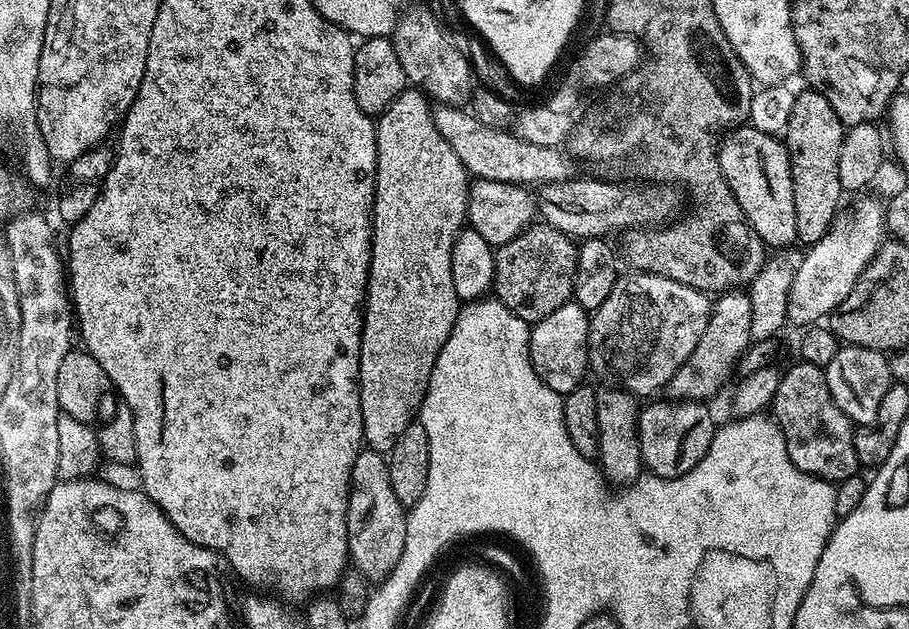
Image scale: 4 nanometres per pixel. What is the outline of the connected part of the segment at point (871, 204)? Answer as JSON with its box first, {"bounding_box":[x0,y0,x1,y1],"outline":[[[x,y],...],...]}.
{"bounding_box":[787,195,888,326],"outline":[[[868,195],[855,197],[852,204],[841,207],[830,230],[818,242],[809,245],[804,258],[802,256],[799,259],[787,303],[788,320],[791,323],[812,326],[830,316],[846,295],[850,294],[862,270],[886,242],[888,231],[885,203]]]}

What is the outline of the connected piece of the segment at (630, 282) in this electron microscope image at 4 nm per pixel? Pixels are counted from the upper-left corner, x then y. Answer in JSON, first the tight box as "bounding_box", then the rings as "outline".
{"bounding_box":[588,270,711,398],"outline":[[[635,270],[629,271],[630,274],[619,275],[616,279],[613,289],[610,290],[609,297],[607,297],[598,308],[595,309],[589,317],[588,324],[588,366],[591,375],[596,376],[602,380],[601,383],[622,388],[624,391],[631,392],[632,395],[643,398],[655,395],[662,386],[667,387],[673,378],[673,374],[677,372],[684,364],[686,358],[693,353],[698,340],[705,333],[706,322],[709,321],[709,314],[711,312],[711,299],[703,292],[696,288],[688,287],[684,283],[674,282],[673,279],[666,278],[662,275],[654,275],[652,272],[637,272]]]}

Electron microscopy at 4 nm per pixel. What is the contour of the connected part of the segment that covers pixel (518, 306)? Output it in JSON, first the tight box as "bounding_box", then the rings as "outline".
{"bounding_box":[494,222,576,326],"outline":[[[543,222],[533,223],[518,233],[510,242],[499,245],[495,249],[496,265],[494,266],[494,296],[510,311],[518,314],[529,326],[546,318],[546,314],[554,314],[558,306],[572,300],[572,286],[576,273],[576,249],[573,237],[567,236],[562,230],[550,227]]]}

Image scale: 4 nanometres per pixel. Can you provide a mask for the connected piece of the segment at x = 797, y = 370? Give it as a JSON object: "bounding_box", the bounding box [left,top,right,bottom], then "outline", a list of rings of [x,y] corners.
{"bounding_box":[770,362,861,482],"outline":[[[796,362],[789,372],[785,371],[771,402],[770,416],[782,430],[790,462],[794,462],[798,470],[829,482],[857,475],[861,465],[854,450],[854,425],[842,410],[838,410],[823,368]]]}

